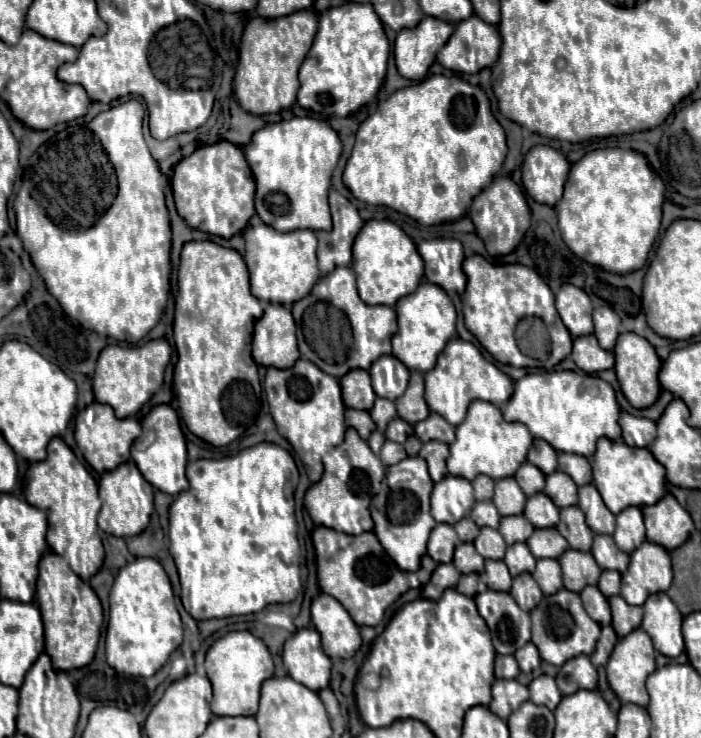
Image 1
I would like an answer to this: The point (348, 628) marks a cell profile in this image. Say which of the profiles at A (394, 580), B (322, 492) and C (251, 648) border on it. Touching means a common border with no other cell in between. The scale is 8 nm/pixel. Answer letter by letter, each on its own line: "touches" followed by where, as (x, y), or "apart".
A: touches (342, 606)
B: apart
C: apart

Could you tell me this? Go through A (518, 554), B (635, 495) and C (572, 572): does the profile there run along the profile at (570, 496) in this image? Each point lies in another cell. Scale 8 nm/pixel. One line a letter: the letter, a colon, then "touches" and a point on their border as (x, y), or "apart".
A: apart
B: apart
C: apart

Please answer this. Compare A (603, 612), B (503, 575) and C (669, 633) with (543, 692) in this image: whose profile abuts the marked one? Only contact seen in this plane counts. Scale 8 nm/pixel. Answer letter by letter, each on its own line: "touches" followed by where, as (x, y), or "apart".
A: apart
B: apart
C: apart

